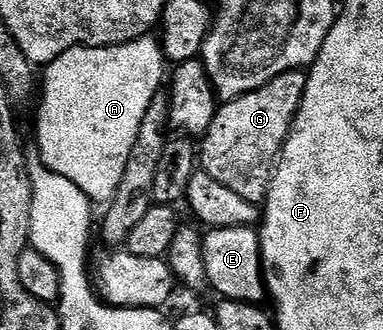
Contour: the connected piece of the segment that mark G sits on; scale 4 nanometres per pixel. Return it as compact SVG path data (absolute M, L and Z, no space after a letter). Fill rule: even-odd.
M290 70L253 92L224 101L216 109L213 124L209 124L198 147L202 170L225 184L225 188L237 192L241 200L266 203L271 177L291 134L306 83L307 74L303 70Z

